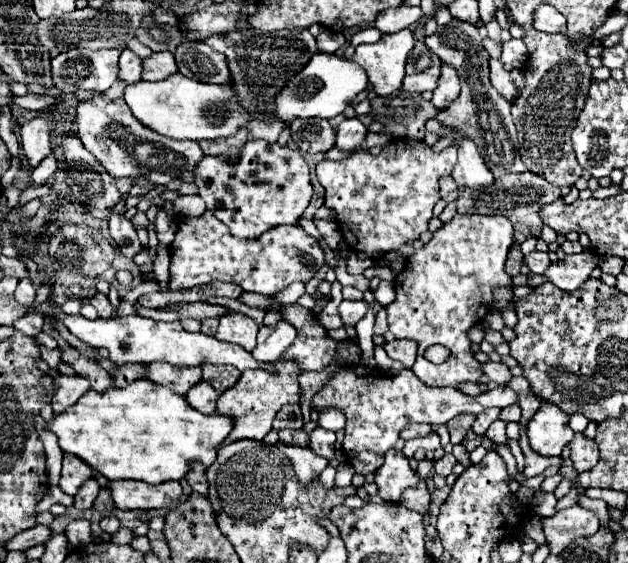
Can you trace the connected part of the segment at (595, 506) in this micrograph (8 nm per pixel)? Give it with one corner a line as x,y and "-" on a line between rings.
579,494
578,503
583,508
594,512
594,514
598,516
598,519
600,520
600,526
608,528
608,520
610,520
610,515
608,512
608,505
605,501
601,499
591,499
585,494

